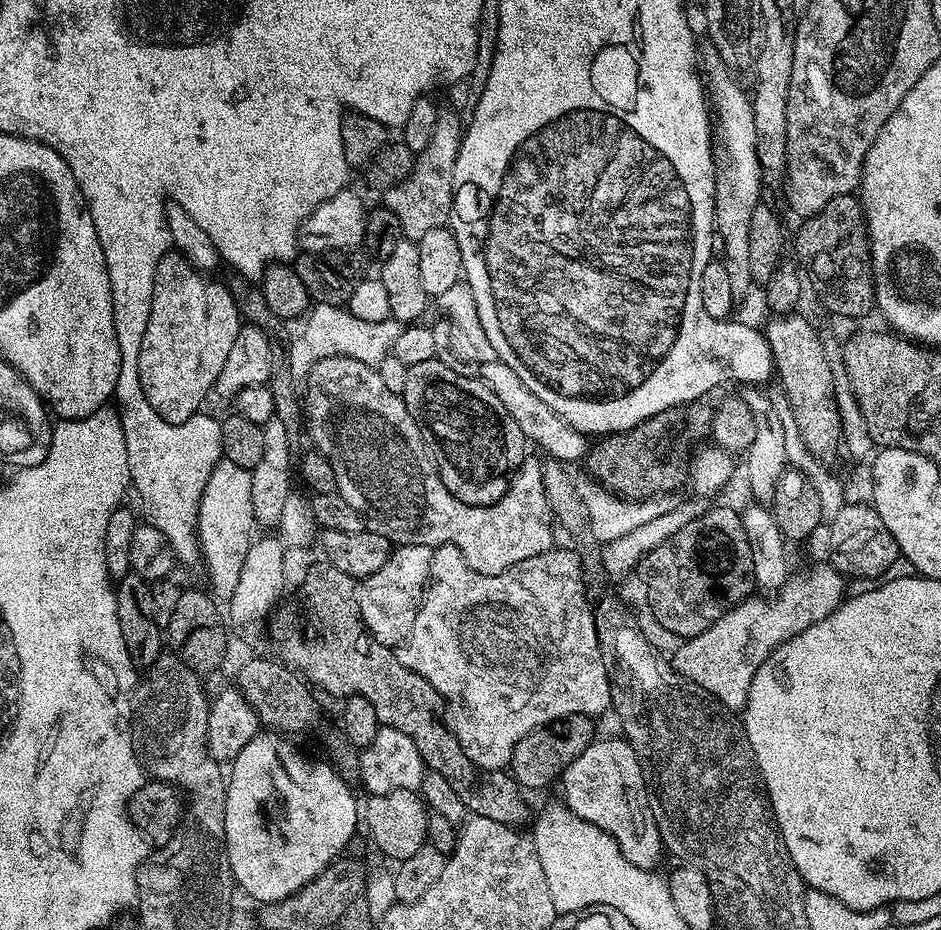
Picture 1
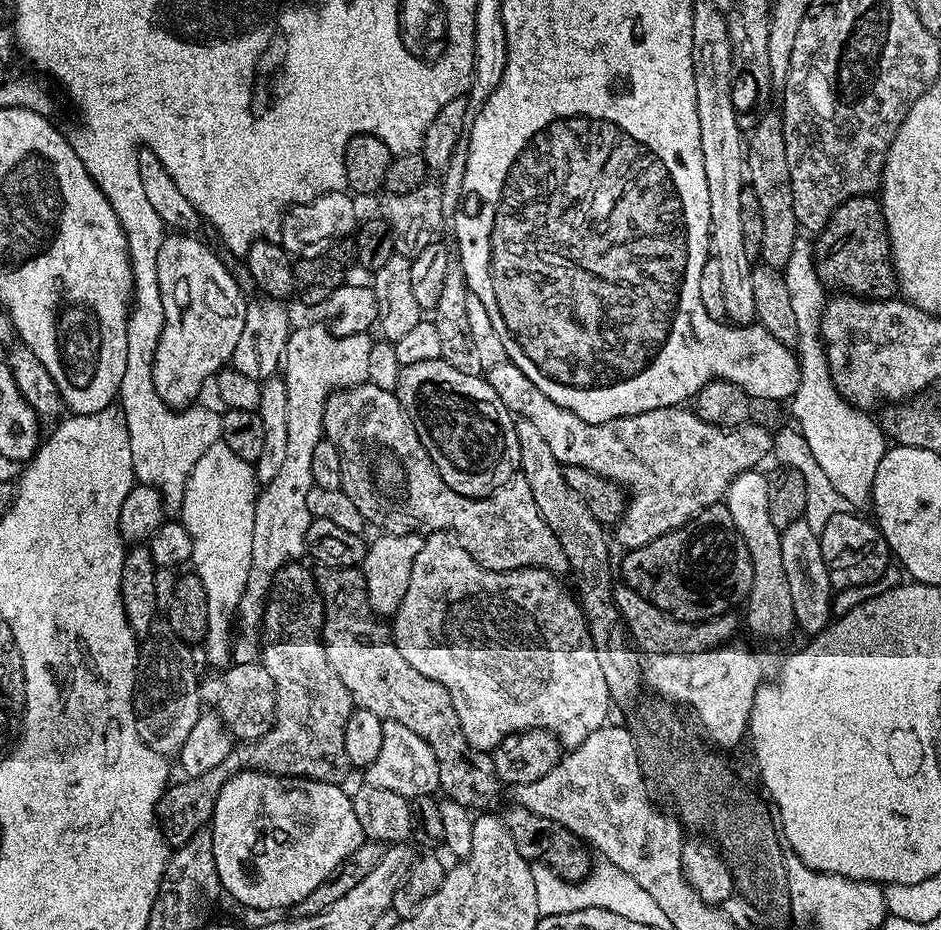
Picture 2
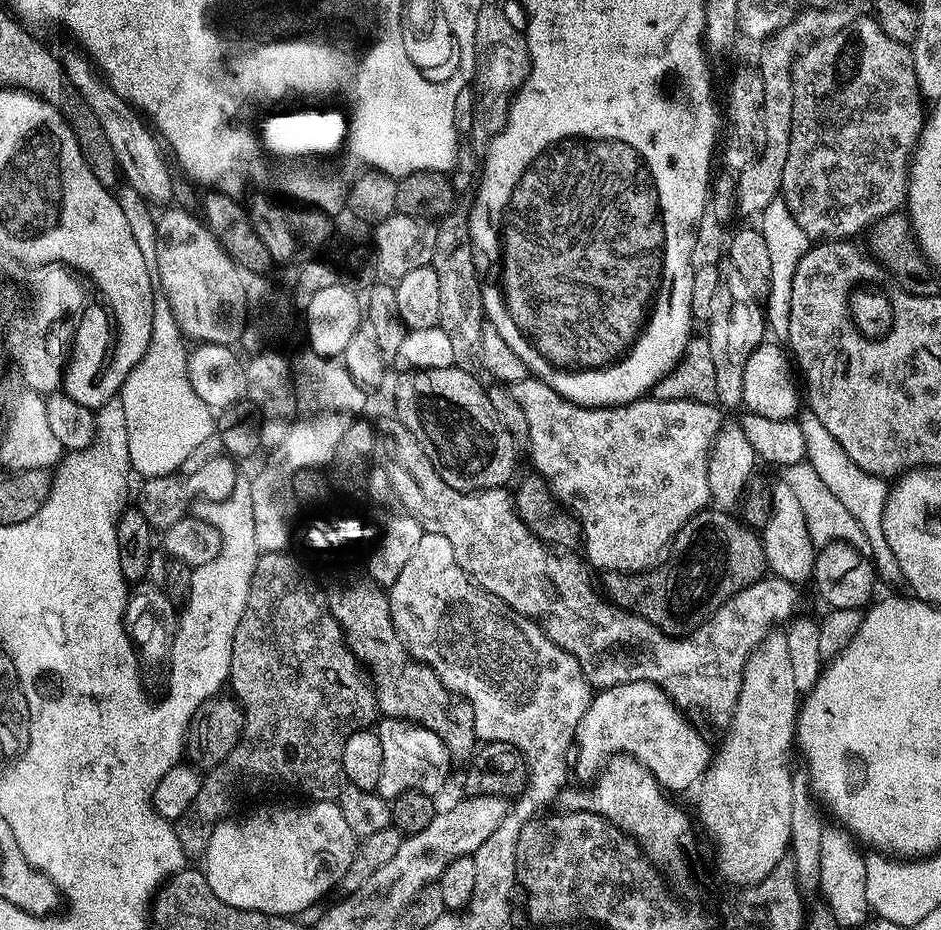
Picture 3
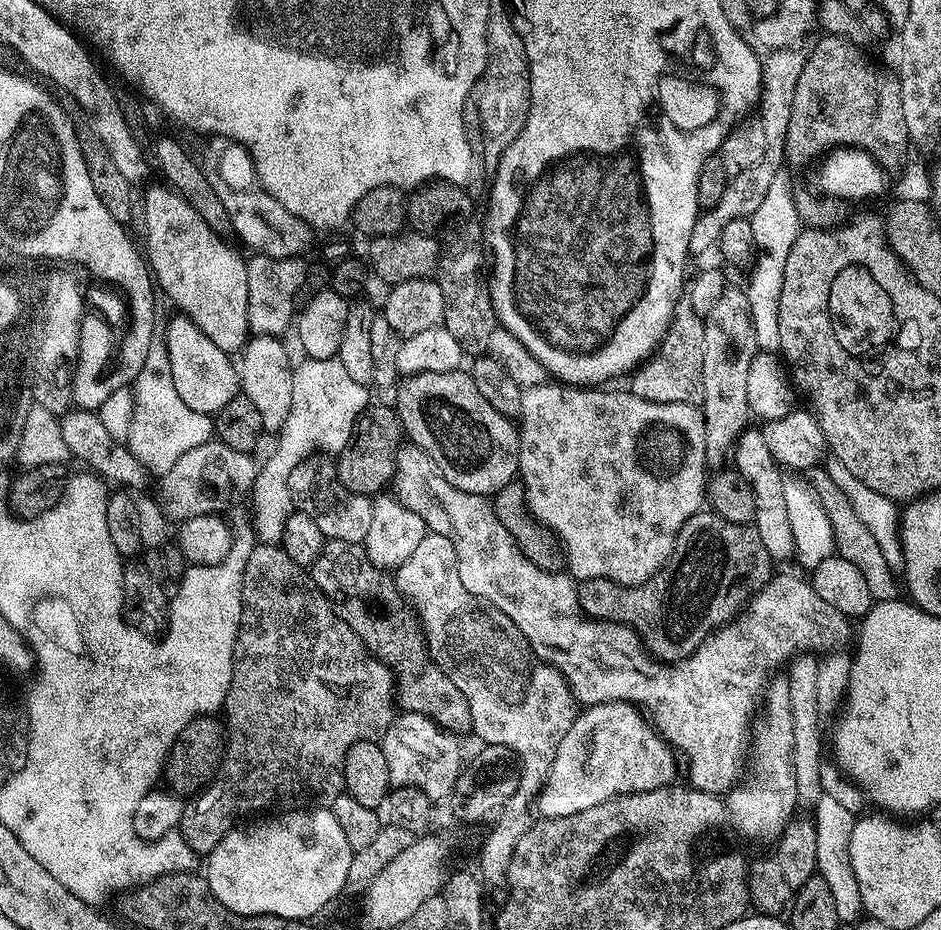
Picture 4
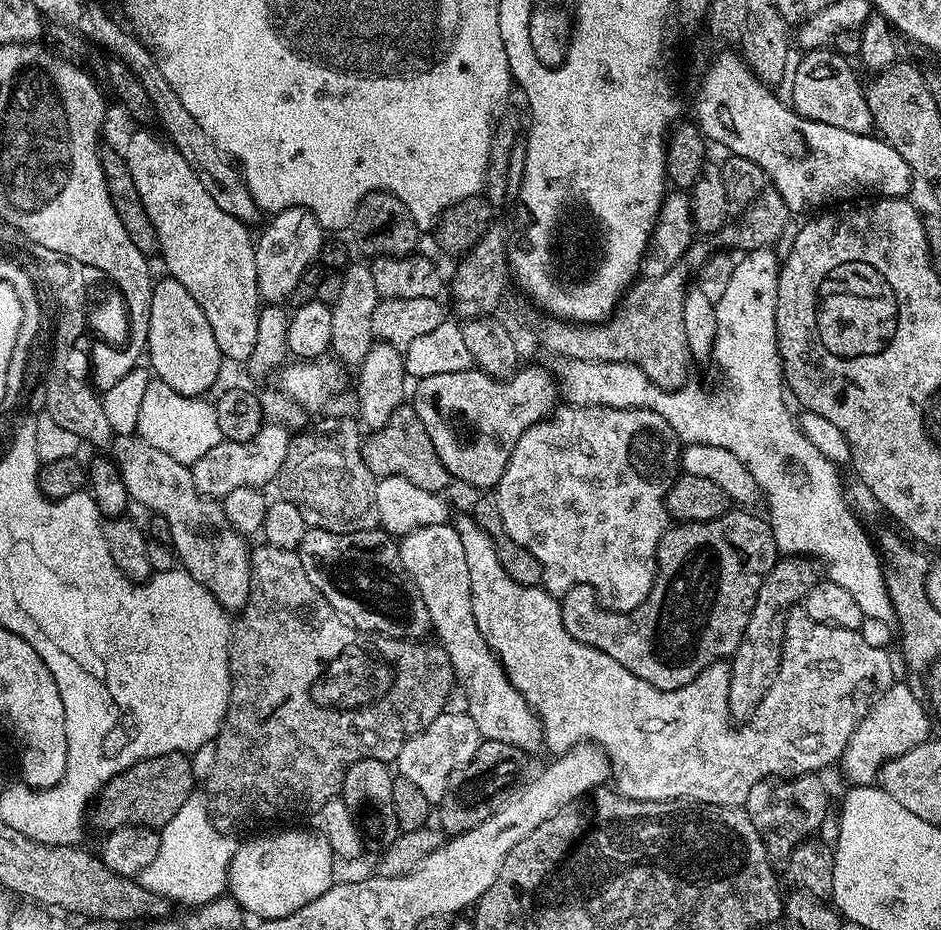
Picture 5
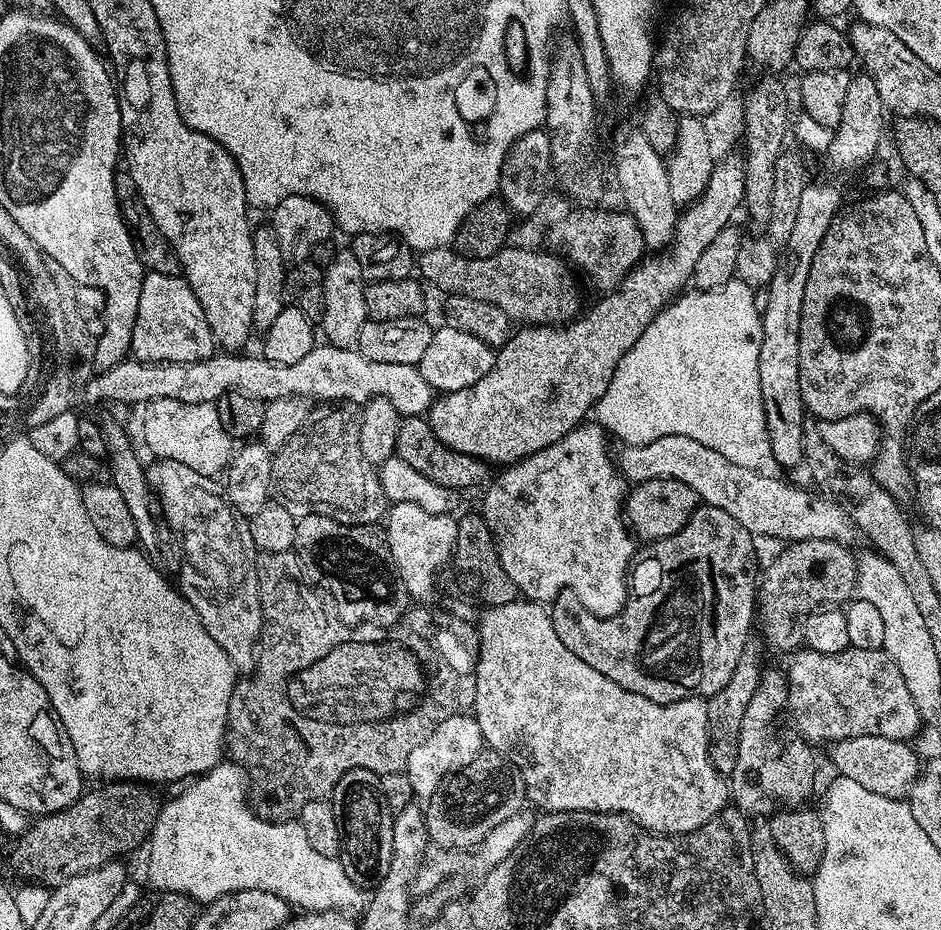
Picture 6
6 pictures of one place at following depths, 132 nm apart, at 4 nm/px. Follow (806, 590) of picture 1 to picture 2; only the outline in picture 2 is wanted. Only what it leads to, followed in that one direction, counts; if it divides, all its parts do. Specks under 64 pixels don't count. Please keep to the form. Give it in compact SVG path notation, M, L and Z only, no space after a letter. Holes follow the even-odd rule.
M729 642L704 652L661 652L643 665L645 689L665 696L673 705L685 704L696 711L704 732L720 748L732 748L748 732L754 698L764 676L764 660L756 652Z

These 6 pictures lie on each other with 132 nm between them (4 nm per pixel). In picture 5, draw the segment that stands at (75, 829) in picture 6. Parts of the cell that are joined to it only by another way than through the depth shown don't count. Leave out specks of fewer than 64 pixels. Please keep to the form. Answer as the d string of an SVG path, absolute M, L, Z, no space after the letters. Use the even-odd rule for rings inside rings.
M171 752L130 766L120 776L110 778L94 801L96 824L103 830L120 828L124 824L135 824L144 828L161 830L177 814L182 804L197 787L192 764L182 752Z

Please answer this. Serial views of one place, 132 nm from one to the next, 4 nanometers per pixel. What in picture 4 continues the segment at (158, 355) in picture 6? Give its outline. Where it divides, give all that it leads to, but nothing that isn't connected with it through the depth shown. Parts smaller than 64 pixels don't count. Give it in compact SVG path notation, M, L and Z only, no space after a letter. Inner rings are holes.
M176 314L169 322L168 332L163 333L163 338L168 345L170 370L174 378L174 390L178 390L178 398L182 398L182 402L186 402L186 406L190 406L190 410L195 412L220 412L234 394L233 357L219 350L218 346L183 314Z

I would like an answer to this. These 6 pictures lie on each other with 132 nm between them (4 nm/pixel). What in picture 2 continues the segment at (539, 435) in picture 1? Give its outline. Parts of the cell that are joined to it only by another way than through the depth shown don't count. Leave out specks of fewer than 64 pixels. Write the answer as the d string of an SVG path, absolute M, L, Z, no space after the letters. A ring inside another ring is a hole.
M511 360L487 368L486 379L490 386L494 386L494 394L502 398L502 402L513 417L531 422L542 433L545 442L550 445L554 458L558 458L562 466L569 464L588 468L626 490L628 497L624 515L614 528L616 540L621 544L621 549L631 550L638 546L646 546L646 542L654 542L652 537L654 534L652 532L652 416L648 412L637 416L614 418L601 424L591 424L578 418L578 414L558 406L558 402L550 402L550 398L546 398L546 394L542 394L542 390L538 390L538 386L534 386L534 382L530 382L530 378L526 378L526 374L522 374L522 370L518 370L518 366L514 366Z

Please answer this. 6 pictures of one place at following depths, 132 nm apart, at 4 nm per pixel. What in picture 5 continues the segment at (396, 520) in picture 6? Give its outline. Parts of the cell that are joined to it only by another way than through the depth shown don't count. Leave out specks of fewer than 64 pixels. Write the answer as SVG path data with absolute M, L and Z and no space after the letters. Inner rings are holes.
M448 522L438 526L422 526L409 536L403 537L399 541L399 546L402 566L408 572L410 579L415 582L416 589L422 594L422 602L426 602L426 610L430 614L432 623L431 631L434 636L436 632L435 639L450 658L459 691L464 691L464 696L468 699L466 711L474 718L481 737L484 740L512 744L525 754L531 754L536 747L539 749L544 743L544 727L532 707L522 698L520 691L509 682L508 675L505 674L500 661L496 659L496 653L488 647L474 622L470 574L466 570L466 554L462 550L462 538L458 538L455 527Z

